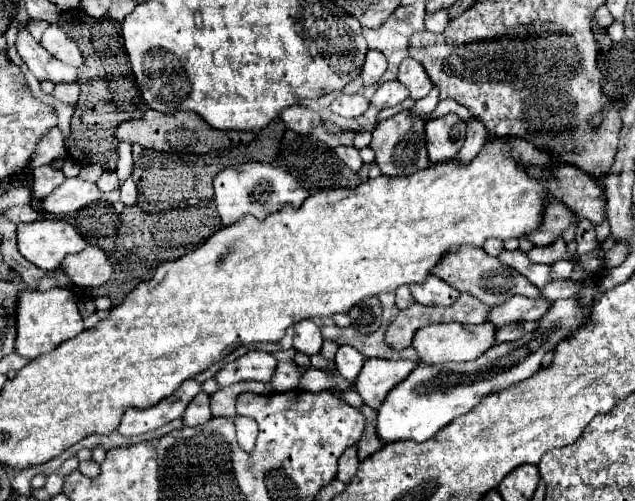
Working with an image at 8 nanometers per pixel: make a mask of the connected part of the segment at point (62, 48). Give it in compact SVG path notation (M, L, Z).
M48 26L46 32L42 34L42 42L40 42L54 58L78 68L82 66L84 58L82 58L82 52L78 50L76 42L70 40L64 30L60 26Z

